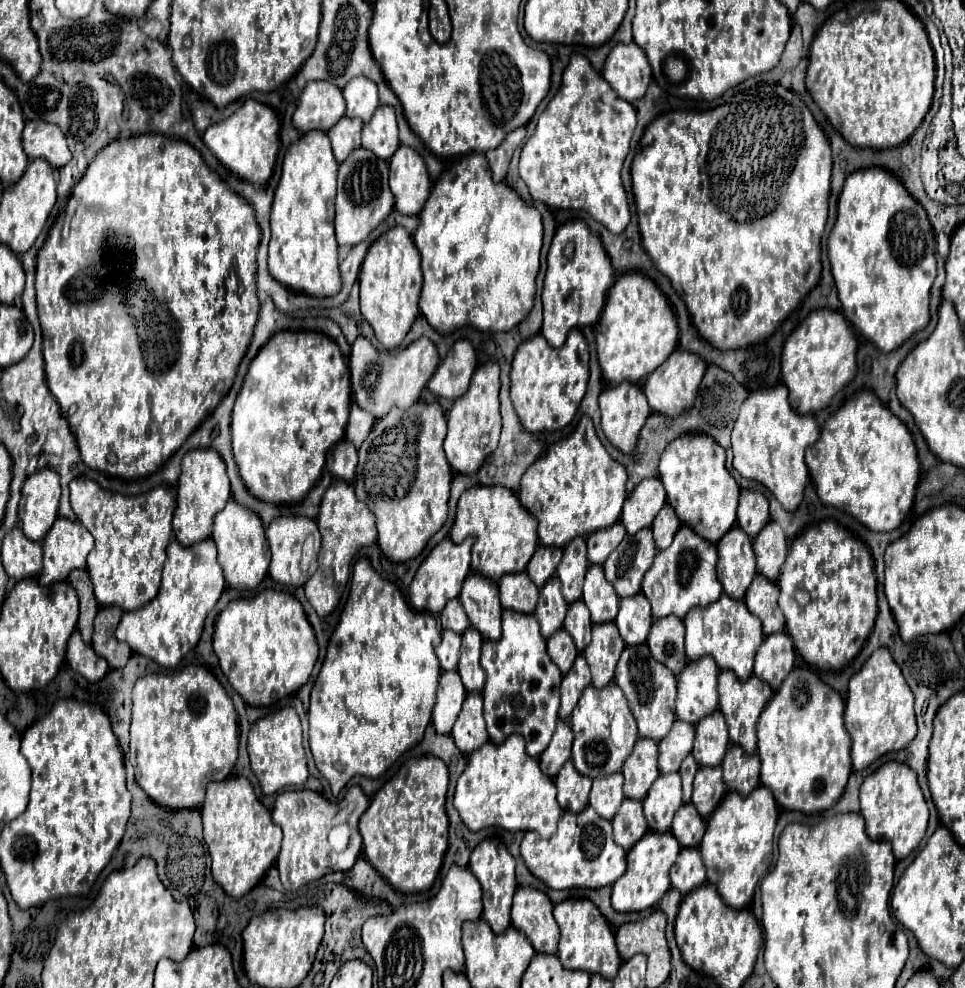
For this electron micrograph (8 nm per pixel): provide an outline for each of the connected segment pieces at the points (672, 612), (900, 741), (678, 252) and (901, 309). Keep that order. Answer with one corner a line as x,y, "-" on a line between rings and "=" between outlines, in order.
680,526
680,534
676,534
674,542
660,550
650,566
650,570
644,574
642,580
642,592
652,604
652,616
666,618
666,616
678,616
684,618
690,608
694,606
708,606
716,602
722,594
722,586
716,576
716,546
704,538
700,538
690,526
=
878,648
862,666
862,670
850,678
844,722
852,738
854,770
864,770
886,752
902,750
914,740
916,736
914,696
900,672
900,666
894,662
888,650
=
758,84
752,90
736,94
730,102
708,110
708,112
668,112
658,116
644,132
640,148
632,162
632,192
638,208
640,234
646,252
650,254
656,268
670,280
672,288
686,302
690,318
700,332
700,336
718,350
746,348
768,340
776,328
792,314
794,308
804,300
804,296
816,286
820,278
820,238
828,218
828,196
830,196
830,176
832,176
832,154
826,134
816,124
812,112
806,108
802,98
786,90
780,84
=
864,168
864,170
856,170
854,174
850,174
846,178
840,200
838,200
838,218
836,218
836,224
834,224
834,228
830,232
830,238
828,238
828,256
830,256
832,274
834,274
834,280
836,280
836,290
838,290
840,302
842,302
844,316
848,318
848,322
854,326
854,330
858,334
862,334
866,340
874,342
882,352
896,350
908,338
912,338
912,334
916,334
918,330
928,326
928,322
930,322
930,306
928,306
930,304
930,288
932,288
932,282
936,278
936,236
934,236
934,228
932,228
924,208
904,190
902,182
896,176
892,176
888,170
884,170
884,168

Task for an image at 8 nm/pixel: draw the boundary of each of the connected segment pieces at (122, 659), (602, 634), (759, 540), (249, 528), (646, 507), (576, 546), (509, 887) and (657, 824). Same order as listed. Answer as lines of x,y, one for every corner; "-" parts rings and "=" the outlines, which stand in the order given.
102,606
94,622
92,648
96,650
96,654
106,658
110,668
124,668
128,658
132,656
130,646
114,638
114,630
120,618
122,618
122,610
118,606
=
594,624
592,628
592,642
584,650
584,658
592,670
592,686
604,688
614,678
614,668
624,650
624,640
620,638
616,624
=
768,522
764,530
752,542
756,554
756,570
770,582
774,582
782,570
788,554
788,544
782,528
776,522
=
230,500
224,510
220,510
214,518
214,530
210,536
218,548
218,558
224,570
226,584
236,590
252,590
256,588
262,578
268,572
268,542
264,536
264,526
260,518
248,510
246,506
240,506
238,502
=
646,478
624,502
622,524
628,534
636,534
642,528
650,528
652,520
666,504
666,492
660,478
=
574,538
566,548
562,562
558,564
558,578
562,580
562,594
568,604
582,598
582,582
588,570
586,558
586,540
=
486,838
482,840
470,854
470,872
478,878
482,886
482,900
484,900
484,912
482,918
490,924
494,934
502,934
510,926
510,908
512,908
512,896
516,892
516,876
514,876
514,866
516,860
508,852
508,848
496,840
496,838
=
660,774
644,798
644,814
650,830
668,832
676,810
682,806
680,774

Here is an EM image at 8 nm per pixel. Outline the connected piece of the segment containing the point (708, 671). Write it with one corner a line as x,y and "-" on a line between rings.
712,658
688,662
684,674
678,676
676,716
688,724
698,724
704,716
718,708
718,672

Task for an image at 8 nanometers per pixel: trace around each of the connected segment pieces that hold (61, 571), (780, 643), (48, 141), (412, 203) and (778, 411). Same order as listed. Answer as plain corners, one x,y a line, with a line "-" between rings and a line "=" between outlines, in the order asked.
56,518
42,540
44,568
38,576
42,586
64,582
74,568
86,568
86,556
94,546
90,532
72,520
=
786,632
766,636
756,652
754,676
768,682
772,690
778,690
784,678
790,674
794,666
794,658
796,654
794,654
792,638
=
44,120
26,122
22,142
24,152
30,160
44,158
52,168
62,168
72,158
62,130
56,124
48,124
=
400,146
390,160
390,190
396,200
396,210
406,216
418,216
428,194
430,176
422,156
410,148
=
784,384
762,388
746,398
734,422
732,464
740,472
740,476
766,486
784,510
798,510
808,482
808,466
804,462
804,452
818,440
818,436
820,428
816,430
816,420
810,414
802,416
790,408
788,388

